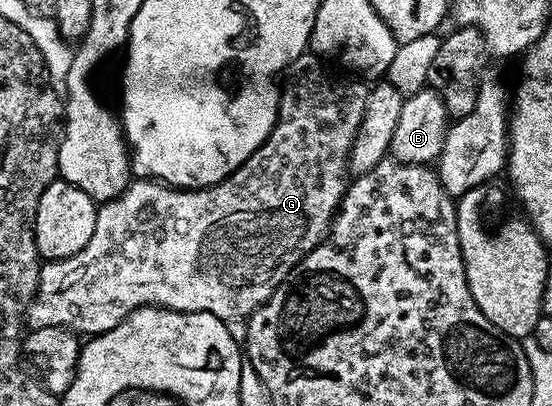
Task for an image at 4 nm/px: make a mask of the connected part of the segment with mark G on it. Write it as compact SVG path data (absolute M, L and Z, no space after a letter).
M311 53L301 54L283 80L282 90L278 95L278 110L274 129L268 132L268 136L263 139L260 146L253 150L252 156L233 175L223 179L221 183L199 189L181 189L170 187L167 183L161 183L154 179L137 178L135 181L129 182L128 188L117 199L110 199L106 203L99 204L96 208L97 220L94 224L94 233L90 237L90 241L87 241L86 247L79 249L78 253L74 253L73 256L45 262L41 266L36 296L32 299L31 305L28 306L27 326L31 329L64 327L68 331L76 332L81 337L91 337L114 329L131 311L137 311L139 307L168 307L171 311L205 311L206 313L214 313L214 317L225 321L247 320L253 311L257 311L272 296L277 285L324 240L328 228L332 225L336 209L340 205L340 199L345 193L346 184L350 179L348 154L352 148L354 137L358 133L358 125L362 125L362 117L366 113L369 88L355 83L352 80L355 78L345 77L335 70L332 72L327 71L327 69L332 70L325 66L317 56Z

